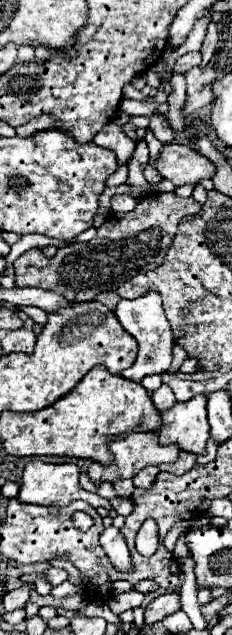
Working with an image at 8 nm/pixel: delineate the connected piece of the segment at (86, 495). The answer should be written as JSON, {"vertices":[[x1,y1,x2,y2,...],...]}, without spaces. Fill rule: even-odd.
{"vertices":[[32,460,24,468,18,500,24,504,38,504,38,506,68,506,74,500,84,500,94,508,102,507,110,510,112,506,108,500,104,500,102,496,98,496,94,492,86,492,80,488,78,474,80,472,78,472,76,464,46,464,40,460]]}

